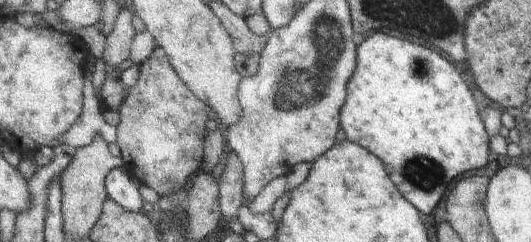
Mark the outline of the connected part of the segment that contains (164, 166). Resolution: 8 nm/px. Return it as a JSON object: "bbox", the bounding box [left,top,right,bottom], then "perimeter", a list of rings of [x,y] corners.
{"bbox":[116,47,214,197],"perimeter":[[[158,47],[155,50],[155,53],[147,62],[143,62],[140,65],[140,77],[138,78],[138,83],[128,89],[126,100],[123,102],[120,113],[120,123],[117,126],[117,135],[118,139],[116,142],[121,150],[121,157],[123,158],[125,169],[130,175],[139,183],[150,187],[154,191],[156,191],[160,197],[163,196],[173,196],[174,193],[179,192],[179,190],[183,190],[183,188],[187,188],[187,184],[189,178],[199,170],[199,166],[202,166],[205,158],[205,148],[208,141],[209,134],[209,120],[214,117],[214,115],[209,114],[212,111],[212,107],[209,106],[207,102],[203,102],[201,98],[197,98],[195,94],[191,91],[188,84],[184,82],[183,79],[180,78],[180,75],[177,74],[171,60],[168,58],[168,55],[165,53],[163,48]]]}

